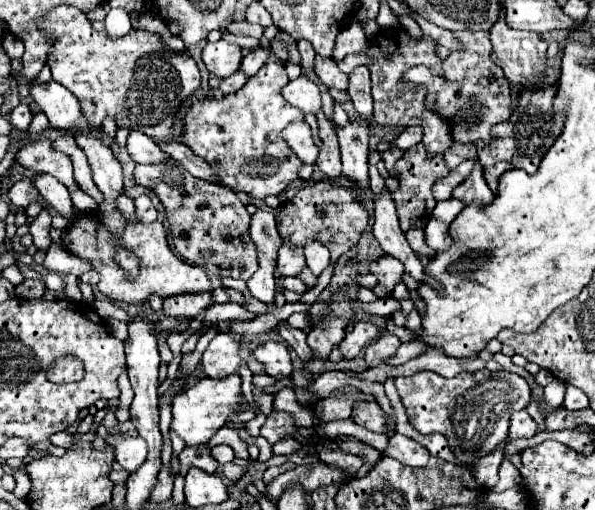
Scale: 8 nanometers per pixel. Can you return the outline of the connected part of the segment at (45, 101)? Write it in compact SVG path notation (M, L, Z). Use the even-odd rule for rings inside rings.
M31 81L29 91L33 101L49 117L49 123L53 127L79 131L79 119L83 115L79 109L79 101L63 85L55 81L43 85L39 81Z

